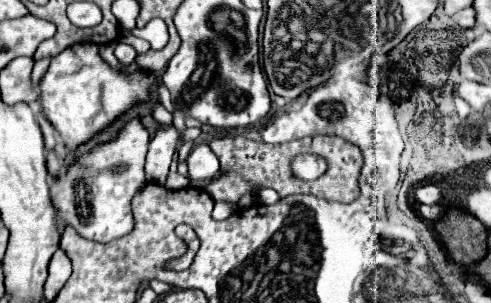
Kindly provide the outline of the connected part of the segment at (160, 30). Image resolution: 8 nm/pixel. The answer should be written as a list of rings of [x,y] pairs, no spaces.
[[[152,19],[144,28],[134,28],[132,34],[150,42],[151,48],[161,50],[169,40],[169,33],[162,19]]]

